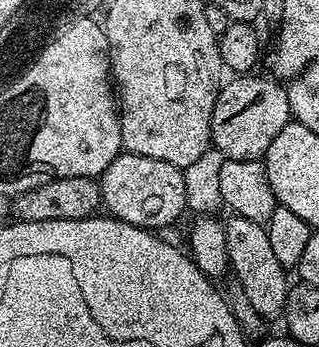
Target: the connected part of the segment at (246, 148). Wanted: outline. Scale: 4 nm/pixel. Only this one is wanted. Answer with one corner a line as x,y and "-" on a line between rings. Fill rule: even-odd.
234,76
218,91
218,99
212,108
210,141
213,149
222,153
223,159
262,160
268,152
268,144
280,136
280,128
292,121
286,86
281,81
254,76

